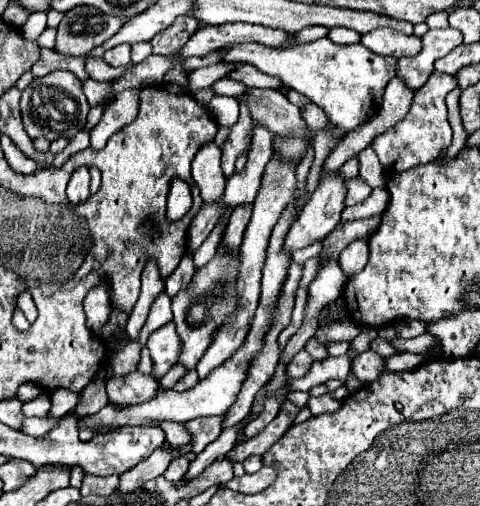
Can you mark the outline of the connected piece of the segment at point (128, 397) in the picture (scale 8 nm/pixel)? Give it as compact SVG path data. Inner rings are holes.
M134 371L126 377L114 375L106 381L106 391L114 405L146 403L156 395L158 389L160 389L158 381L152 375L144 375L140 371Z

